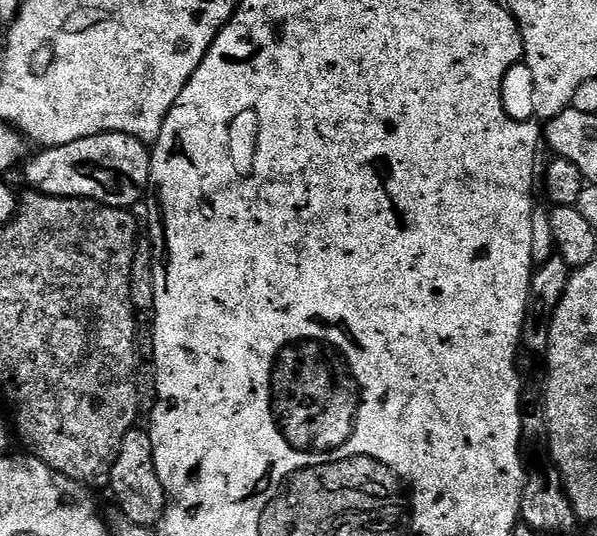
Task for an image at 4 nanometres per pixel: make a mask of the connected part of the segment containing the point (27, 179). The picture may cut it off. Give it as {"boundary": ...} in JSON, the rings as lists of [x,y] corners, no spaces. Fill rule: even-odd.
{"boundary":[[[102,133],[36,153],[31,162],[22,166],[23,181],[28,190],[47,197],[72,197],[96,201],[110,209],[130,210],[151,184],[151,149],[124,133]]]}

